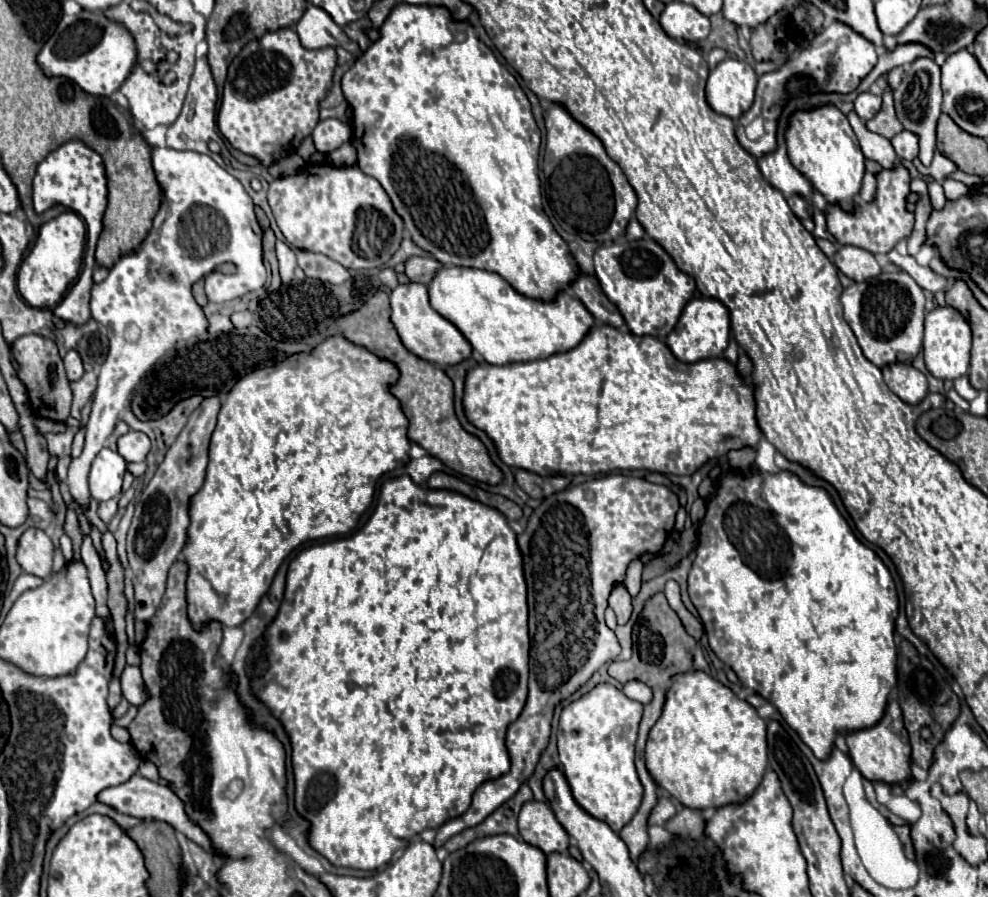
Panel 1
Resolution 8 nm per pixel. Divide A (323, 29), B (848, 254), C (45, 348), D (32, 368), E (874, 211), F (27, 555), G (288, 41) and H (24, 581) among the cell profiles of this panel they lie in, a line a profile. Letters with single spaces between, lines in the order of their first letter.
A
B
C D
E
F
G
H

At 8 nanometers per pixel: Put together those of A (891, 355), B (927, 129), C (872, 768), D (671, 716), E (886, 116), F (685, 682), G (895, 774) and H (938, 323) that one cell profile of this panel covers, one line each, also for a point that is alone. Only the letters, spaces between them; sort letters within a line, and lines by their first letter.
A
B
C G
D F
E
H

